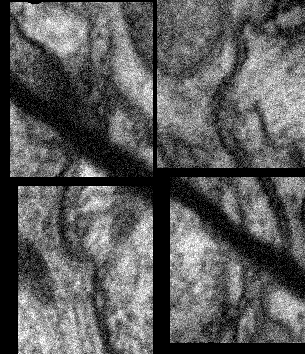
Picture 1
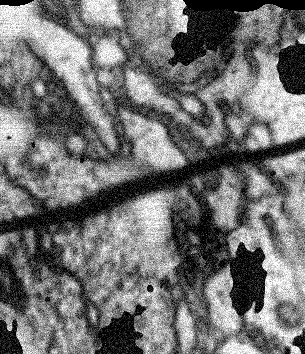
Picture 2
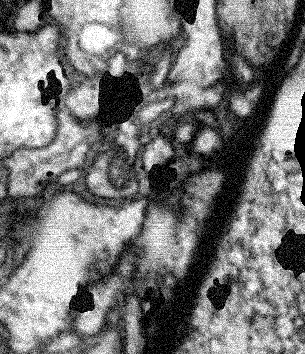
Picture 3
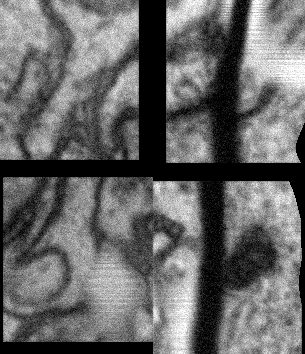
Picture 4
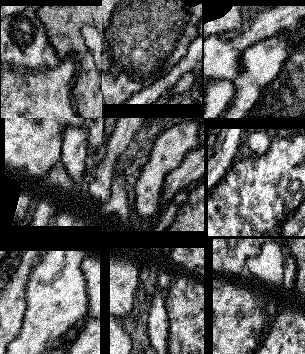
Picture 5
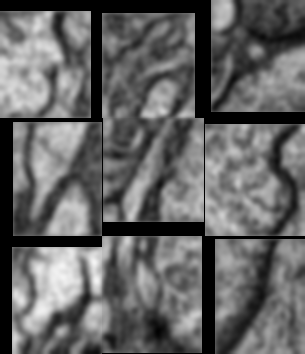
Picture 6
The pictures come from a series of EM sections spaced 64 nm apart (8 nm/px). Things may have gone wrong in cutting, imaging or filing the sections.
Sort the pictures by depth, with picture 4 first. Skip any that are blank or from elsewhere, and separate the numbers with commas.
4, 1, 2, 5, 6, 3

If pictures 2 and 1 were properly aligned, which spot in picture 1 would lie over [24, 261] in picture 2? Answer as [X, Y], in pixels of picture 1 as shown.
[43, 236]

